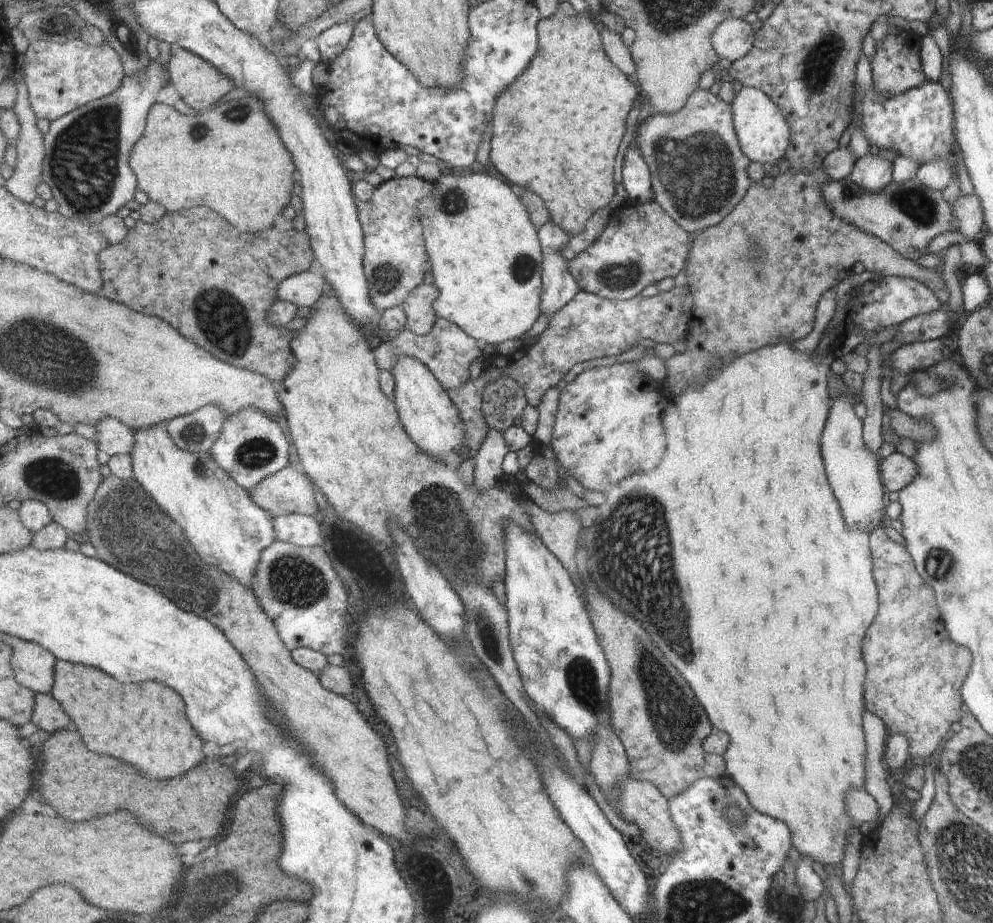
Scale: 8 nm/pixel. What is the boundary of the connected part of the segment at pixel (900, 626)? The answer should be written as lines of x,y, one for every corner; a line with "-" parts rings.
879,526
873,532
868,532
871,574
877,590
878,605
877,614
869,624
865,638
861,640
861,658
865,664
863,702
865,711
881,720
889,737
893,734
905,737
909,763
921,763
923,760
936,758
950,725
957,722
964,713
959,686
969,668
969,652
949,642
933,602
933,592
917,574
905,547
889,540
885,536
884,527

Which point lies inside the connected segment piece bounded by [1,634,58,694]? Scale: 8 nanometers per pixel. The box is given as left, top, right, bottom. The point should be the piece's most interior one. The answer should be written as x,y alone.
35,666

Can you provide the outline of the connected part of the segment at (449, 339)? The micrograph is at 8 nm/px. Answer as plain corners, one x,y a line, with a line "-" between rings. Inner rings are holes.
438,317
436,325
433,326
433,330
429,334
418,335
405,328
391,335
390,340
382,341
378,347
372,350
372,354
377,368
388,371
392,371
393,365
396,365
401,356
411,356
411,358
421,360
448,391
465,386
465,382
469,380
469,368
477,358
483,358
482,351
482,343
461,330
457,323

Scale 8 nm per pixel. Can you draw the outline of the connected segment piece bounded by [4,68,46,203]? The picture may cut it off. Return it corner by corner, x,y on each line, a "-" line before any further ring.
22,68
14,72
13,78
17,82
18,99
14,106
19,122
21,122
21,138
14,142
16,146
17,165
13,168
14,173
11,178
5,180
4,186
25,203
30,203
39,197
37,194
37,186
43,182
44,160
46,157
44,134
37,126
37,115
33,110
30,94
27,84
25,84
25,76
23,76

